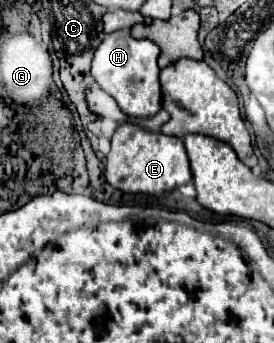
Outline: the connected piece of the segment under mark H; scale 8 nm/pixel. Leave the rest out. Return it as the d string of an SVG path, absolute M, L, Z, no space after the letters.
M119 29L107 33L97 47L91 63L91 77L105 93L117 101L123 113L143 119L145 115L155 115L163 107L157 57L159 47L155 47L155 43L149 39L135 39L127 29Z

